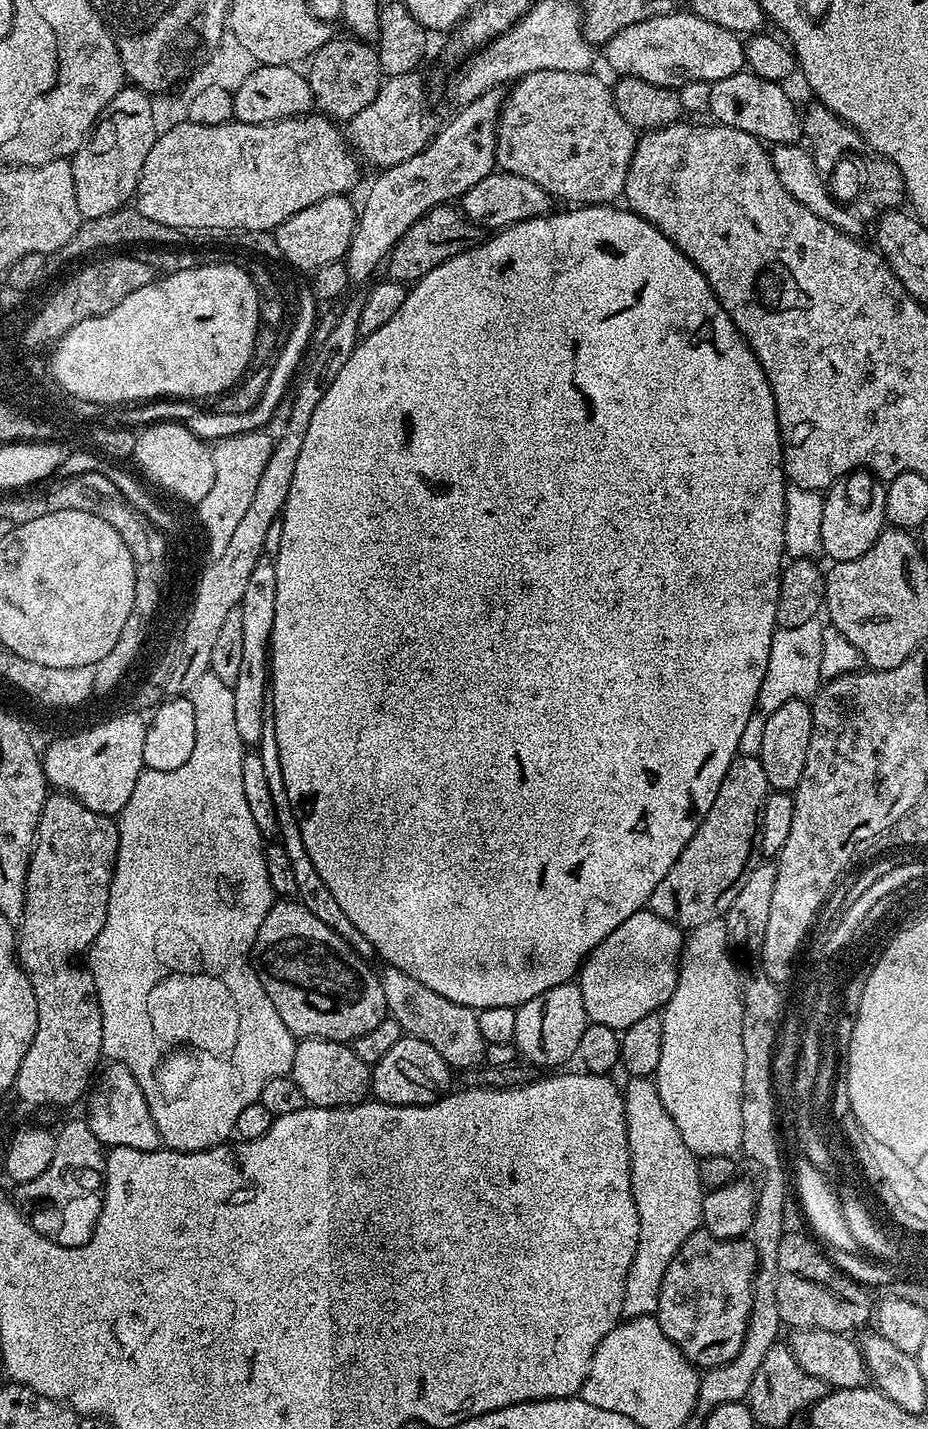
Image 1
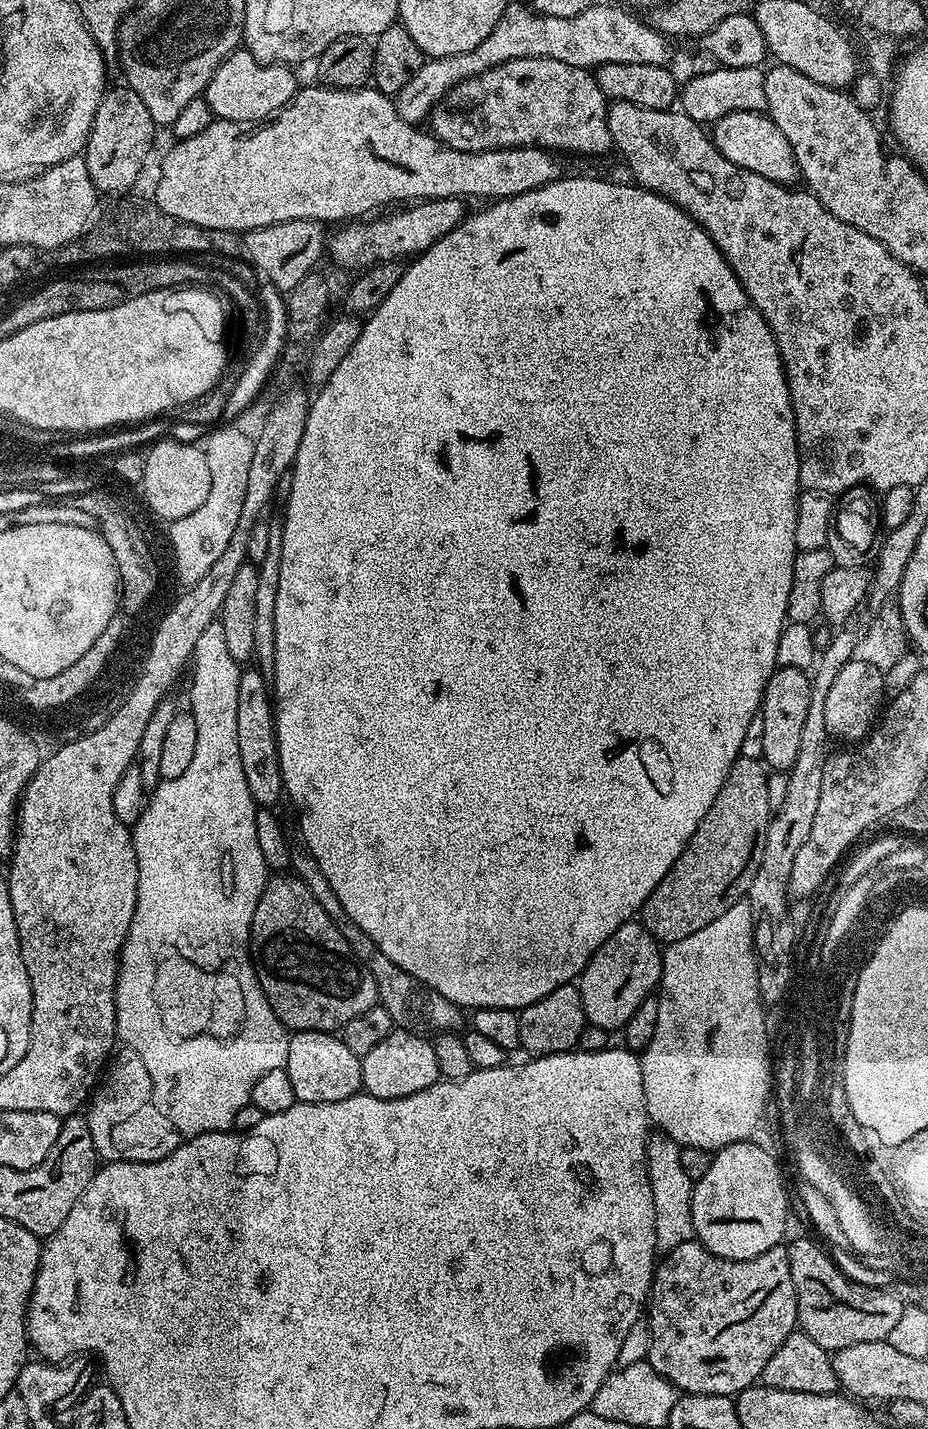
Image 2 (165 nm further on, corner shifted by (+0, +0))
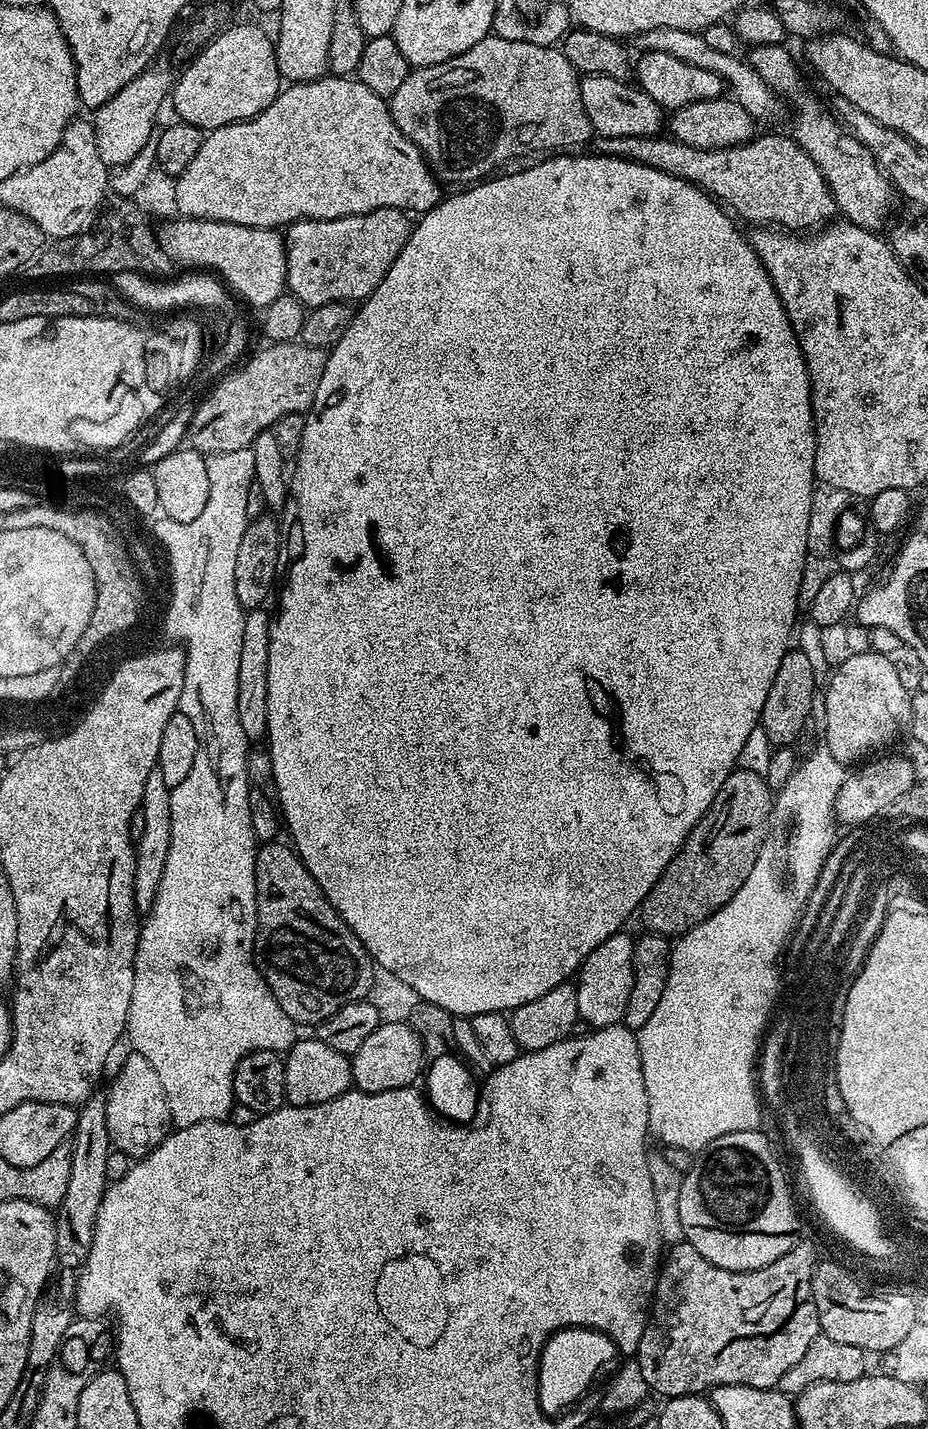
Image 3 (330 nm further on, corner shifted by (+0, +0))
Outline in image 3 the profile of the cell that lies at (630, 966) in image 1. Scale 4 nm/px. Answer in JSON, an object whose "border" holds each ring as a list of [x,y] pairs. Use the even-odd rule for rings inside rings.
{"border":[[[621,930],[615,932],[610,938],[606,938],[606,942],[602,942],[602,946],[598,946],[598,950],[594,950],[580,963],[580,970],[574,977],[578,994],[578,1014],[580,1019],[585,1020],[593,1029],[621,1023],[626,1014],[626,1001],[630,998],[630,986],[634,986],[634,966],[632,965],[634,940],[631,935],[628,937],[626,933],[627,931]]]}

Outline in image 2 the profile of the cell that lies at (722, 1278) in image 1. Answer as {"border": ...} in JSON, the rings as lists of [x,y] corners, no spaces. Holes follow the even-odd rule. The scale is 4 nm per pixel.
{"border":[[[695,1239],[674,1246],[668,1252],[663,1253],[662,1259],[657,1263],[652,1273],[652,1290],[646,1305],[646,1323],[648,1332],[652,1335],[647,1363],[652,1365],[652,1369],[658,1375],[664,1376],[681,1393],[690,1396],[714,1394],[715,1396],[735,1397],[747,1388],[753,1387],[763,1377],[766,1362],[770,1362],[774,1350],[778,1350],[782,1346],[782,1342],[786,1342],[786,1338],[791,1332],[797,1331],[796,1295],[794,1294],[794,1284],[790,1278],[790,1258],[787,1247],[771,1248],[766,1250],[766,1254],[758,1254],[758,1258],[750,1258],[749,1260],[727,1260],[721,1256],[715,1256],[712,1252],[707,1252],[703,1244]]]}

